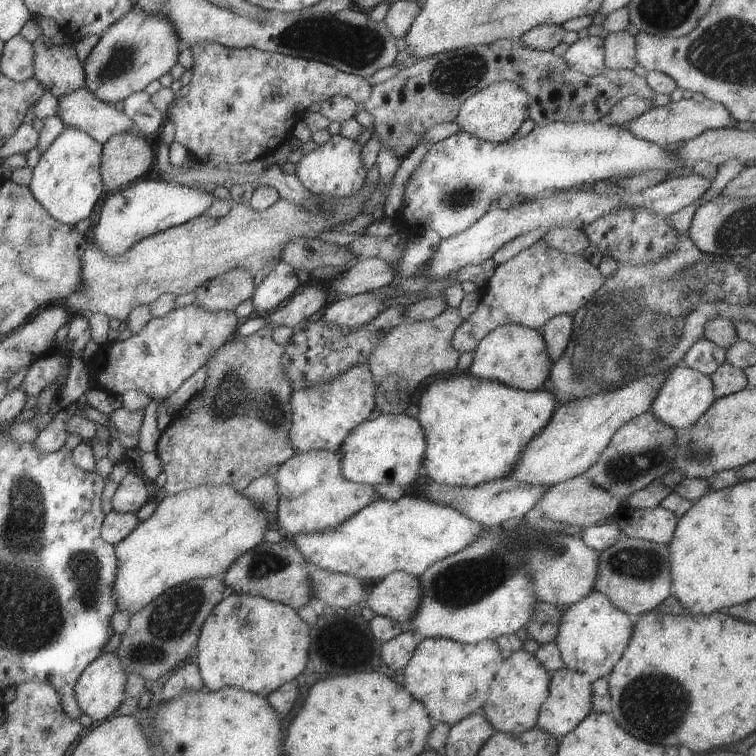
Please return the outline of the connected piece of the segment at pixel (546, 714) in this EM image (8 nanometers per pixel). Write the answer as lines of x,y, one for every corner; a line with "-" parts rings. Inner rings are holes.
566,667
552,672
549,695
540,707
537,728
550,733
558,739
574,730
593,710
591,684
588,676

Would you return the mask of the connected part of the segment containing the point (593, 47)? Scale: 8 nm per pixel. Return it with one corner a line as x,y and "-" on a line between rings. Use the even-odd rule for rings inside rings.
590,35
578,39
570,45
563,57
572,70
589,77
597,77
607,68
605,65
605,40
602,37

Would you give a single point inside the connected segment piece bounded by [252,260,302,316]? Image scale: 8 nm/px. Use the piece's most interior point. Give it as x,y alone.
280,283

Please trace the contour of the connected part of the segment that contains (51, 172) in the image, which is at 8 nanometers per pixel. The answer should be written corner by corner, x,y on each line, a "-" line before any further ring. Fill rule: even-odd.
66,127
49,149
41,154
29,184
32,194
57,221
75,226
90,216
98,198
102,196
102,155
103,144
84,131

